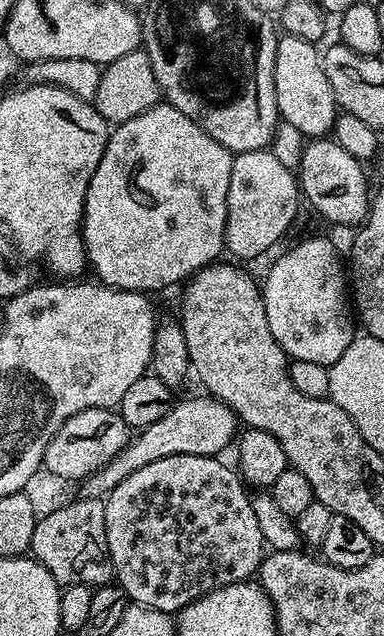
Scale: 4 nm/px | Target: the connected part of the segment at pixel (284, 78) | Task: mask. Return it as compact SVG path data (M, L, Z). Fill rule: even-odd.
M282 33L277 40L275 52L275 100L280 121L299 128L306 139L324 138L330 133L337 119L339 107L335 100L335 92L331 92L331 84L327 84L327 72L323 72L321 63L322 51L314 43L299 36Z

